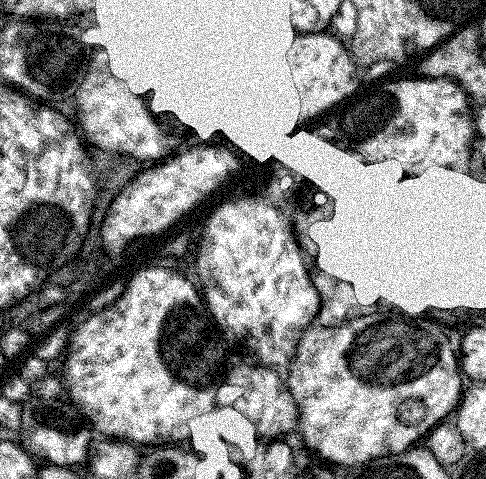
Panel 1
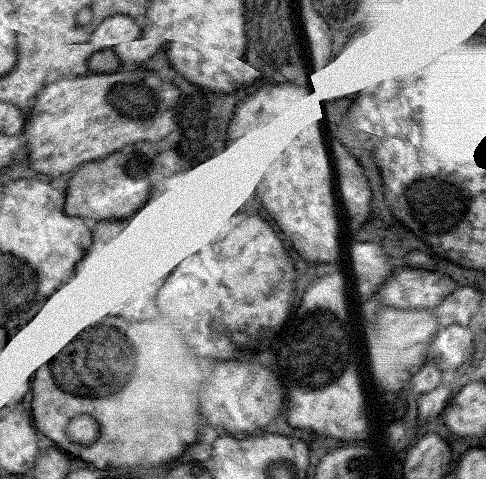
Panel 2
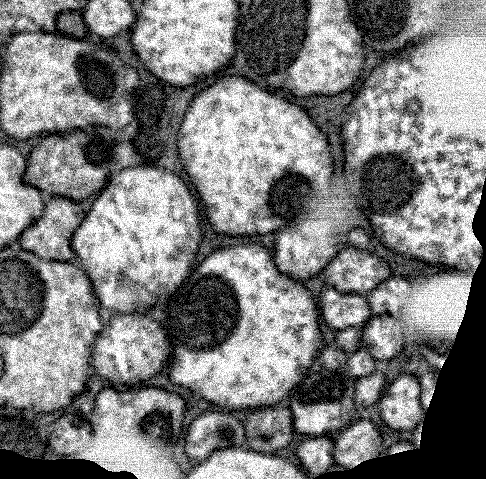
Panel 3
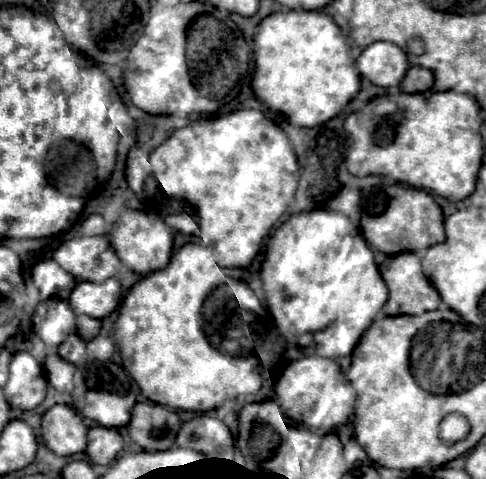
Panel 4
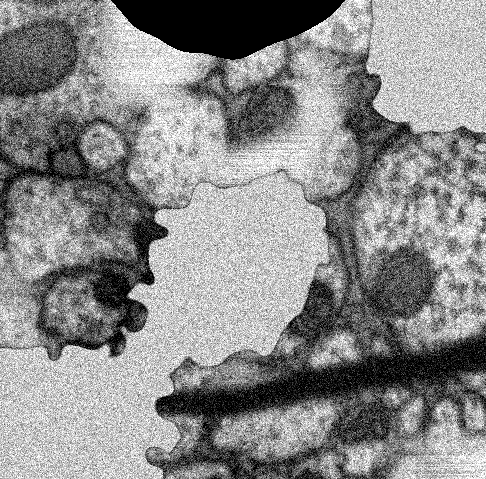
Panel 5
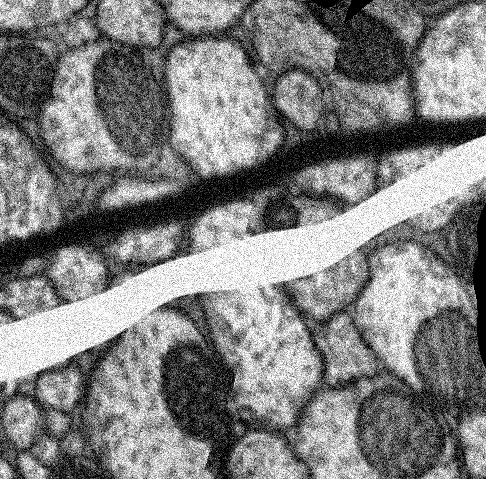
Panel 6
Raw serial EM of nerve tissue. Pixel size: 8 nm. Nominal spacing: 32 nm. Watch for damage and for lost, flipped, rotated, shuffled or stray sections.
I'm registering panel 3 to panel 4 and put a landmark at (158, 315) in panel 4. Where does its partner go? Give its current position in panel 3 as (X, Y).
(280, 317)

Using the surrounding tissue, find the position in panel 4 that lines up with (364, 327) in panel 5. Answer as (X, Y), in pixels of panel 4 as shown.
(110, 208)

